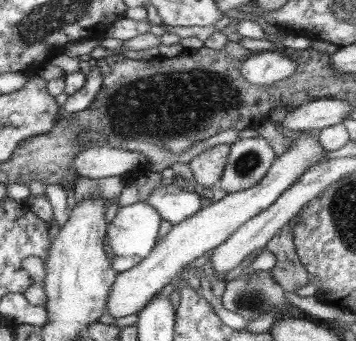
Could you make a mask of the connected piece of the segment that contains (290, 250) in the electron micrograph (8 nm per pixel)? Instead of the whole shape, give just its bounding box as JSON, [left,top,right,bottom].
[265,224,309,293]

